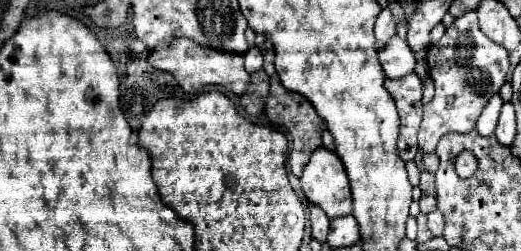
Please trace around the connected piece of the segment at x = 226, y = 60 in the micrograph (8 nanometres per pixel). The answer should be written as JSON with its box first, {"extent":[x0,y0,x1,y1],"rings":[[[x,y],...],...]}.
{"extent":[149,38,249,94],"rings":[[[181,38],[181,40],[175,40],[173,44],[159,44],[157,48],[151,50],[151,56],[149,56],[151,64],[157,68],[157,70],[165,70],[165,72],[171,72],[179,86],[185,90],[185,92],[199,92],[203,86],[209,86],[209,84],[219,84],[219,86],[225,86],[229,90],[233,90],[235,94],[245,94],[247,86],[249,86],[249,72],[245,70],[243,62],[245,62],[245,56],[243,54],[229,54],[229,52],[223,52],[223,50],[209,50],[207,46],[199,46],[197,42],[193,40],[187,40],[187,38]]]}

